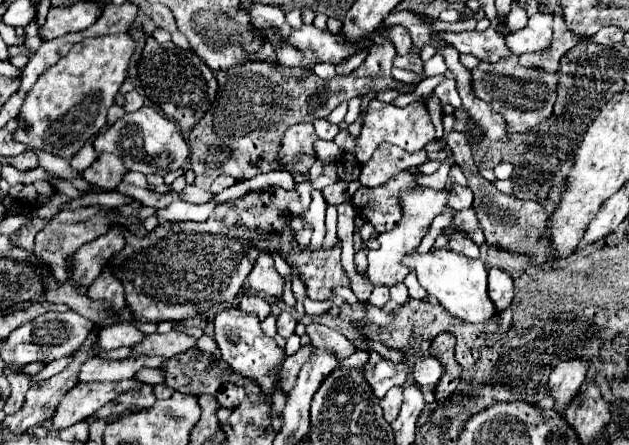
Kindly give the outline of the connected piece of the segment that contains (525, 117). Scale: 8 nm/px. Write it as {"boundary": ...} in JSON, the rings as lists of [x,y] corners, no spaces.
{"boundary":[[[517,56],[499,60],[495,64],[479,62],[479,66],[473,68],[473,88],[475,88],[475,94],[481,100],[491,102],[493,110],[501,112],[505,116],[509,134],[535,130],[539,126],[539,122],[553,112],[555,86],[557,86],[557,76],[553,76],[553,74],[539,74],[539,72],[533,72],[531,68],[519,66]]]}

